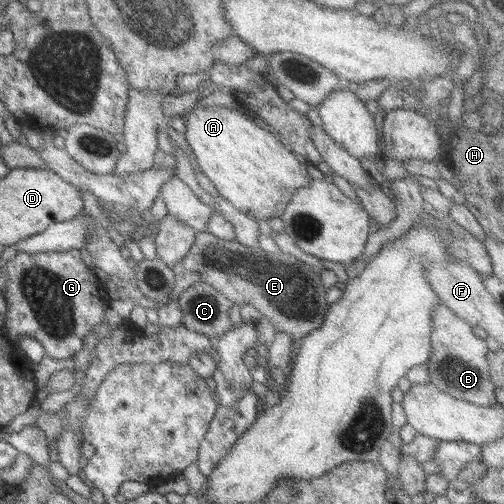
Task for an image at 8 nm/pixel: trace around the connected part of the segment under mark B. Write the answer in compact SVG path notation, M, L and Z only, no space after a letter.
M438 304L431 313L430 356L427 372L428 382L441 392L467 401L469 404L489 406L495 403L493 383L489 378L489 366L486 354L490 346L483 339L475 337L471 326L466 321L455 316L448 308Z

